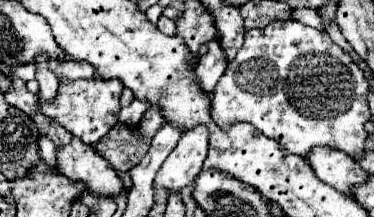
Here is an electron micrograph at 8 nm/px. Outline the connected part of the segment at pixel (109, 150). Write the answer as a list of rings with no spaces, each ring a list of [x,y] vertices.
[[[150,106],[136,130],[126,130],[124,124],[116,124],[98,144],[96,150],[116,172],[128,172],[140,164],[142,156],[146,156],[150,148],[150,140],[154,132],[162,126],[162,110],[158,106]]]

